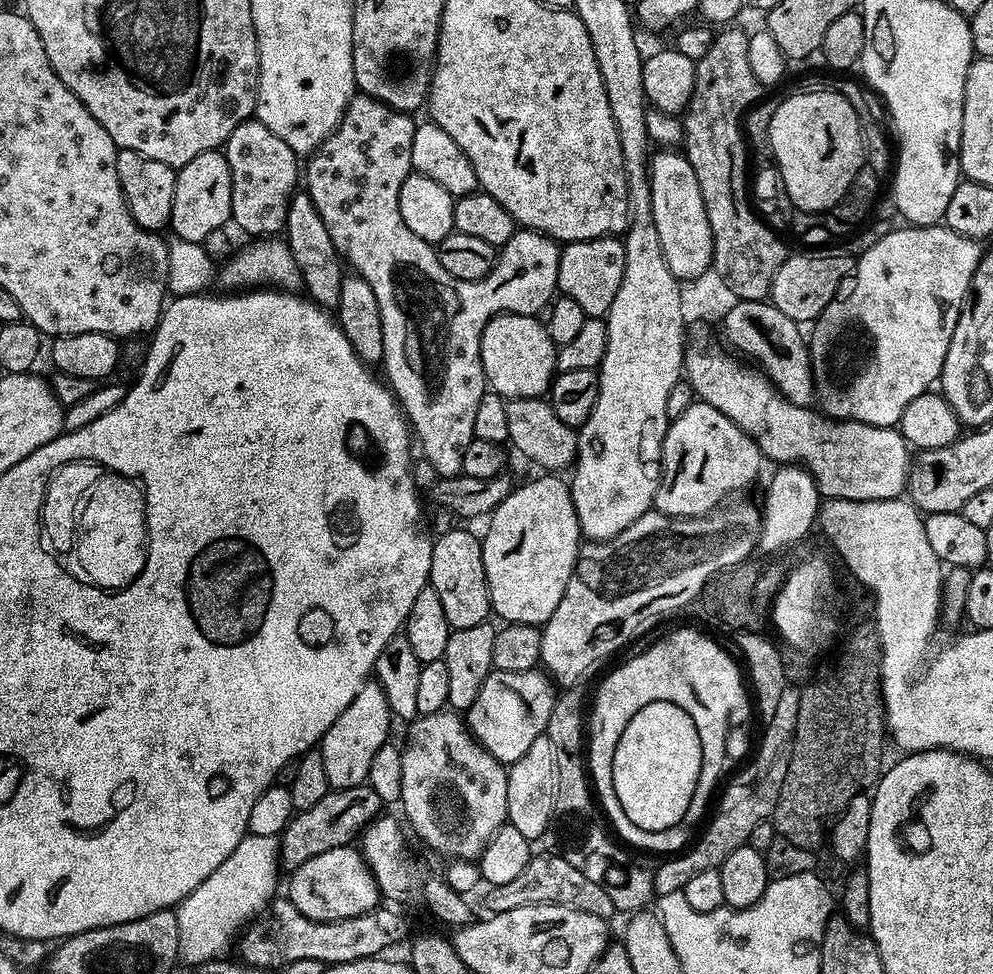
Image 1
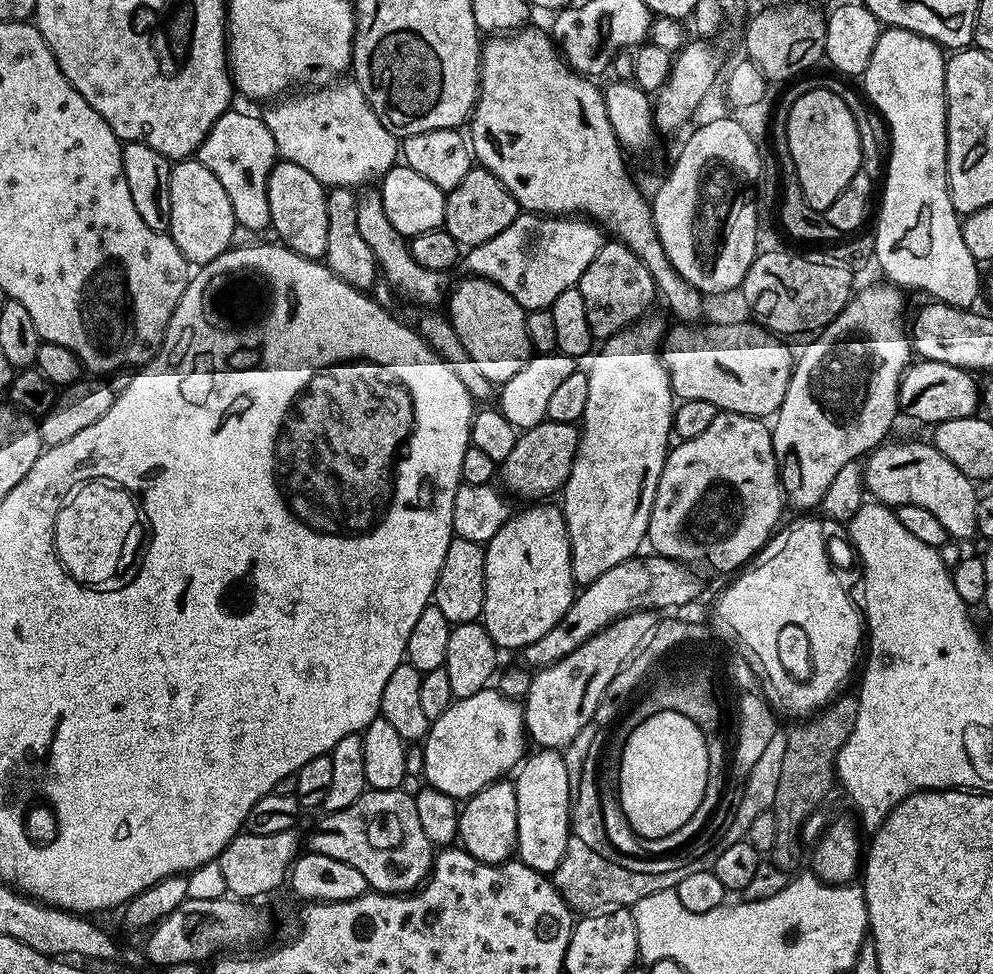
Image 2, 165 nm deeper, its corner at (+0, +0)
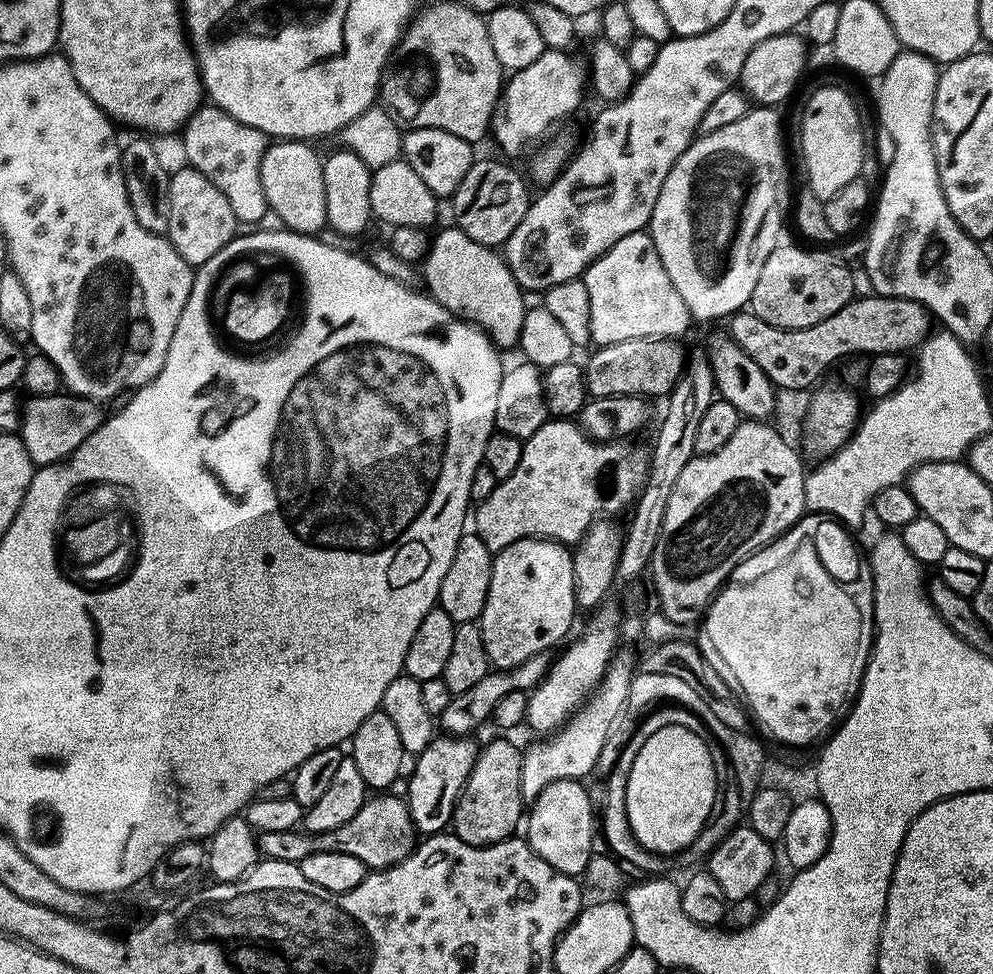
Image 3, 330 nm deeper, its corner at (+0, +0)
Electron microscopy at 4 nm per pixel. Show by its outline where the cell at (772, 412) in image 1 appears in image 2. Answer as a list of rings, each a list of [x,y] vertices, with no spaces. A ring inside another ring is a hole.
[[[885,442],[868,453],[862,464],[867,495],[873,501],[889,506],[909,504],[920,506],[937,516],[952,540],[968,540],[977,535],[977,485],[950,458],[946,458],[931,443],[892,444]]]

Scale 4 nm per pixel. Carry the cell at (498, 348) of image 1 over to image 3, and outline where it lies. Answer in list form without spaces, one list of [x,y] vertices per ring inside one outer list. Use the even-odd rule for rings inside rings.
[[[449,226],[431,237],[423,268],[424,280],[428,283],[426,292],[433,300],[458,319],[487,332],[497,348],[515,349],[519,345],[526,296],[508,268],[508,261],[496,248],[482,246],[459,228]]]

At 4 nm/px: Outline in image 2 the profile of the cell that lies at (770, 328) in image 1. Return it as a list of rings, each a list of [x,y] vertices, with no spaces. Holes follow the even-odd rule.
[[[752,320],[726,325],[705,324],[678,324],[665,335],[660,348],[661,360],[671,380],[673,395],[679,401],[710,402],[717,411],[756,419],[775,415],[794,376],[795,353],[792,354],[781,337]]]

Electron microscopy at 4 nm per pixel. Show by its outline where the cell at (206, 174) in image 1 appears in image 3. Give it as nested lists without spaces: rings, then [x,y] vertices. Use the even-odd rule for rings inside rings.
[[[183,166],[173,171],[168,178],[168,231],[167,239],[182,254],[186,263],[199,266],[205,264],[222,246],[226,246],[238,232],[238,221],[226,194],[207,180],[197,168]]]

